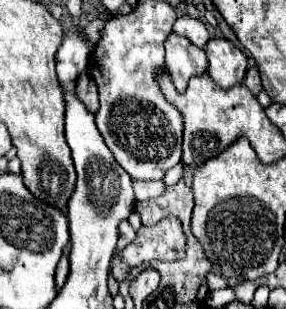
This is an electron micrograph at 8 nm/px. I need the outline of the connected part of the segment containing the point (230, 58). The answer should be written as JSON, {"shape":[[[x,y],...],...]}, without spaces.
{"shape":[[[213,38],[209,44],[205,44],[207,54],[207,74],[221,86],[231,88],[245,78],[247,70],[247,56],[229,40],[225,38]]]}

